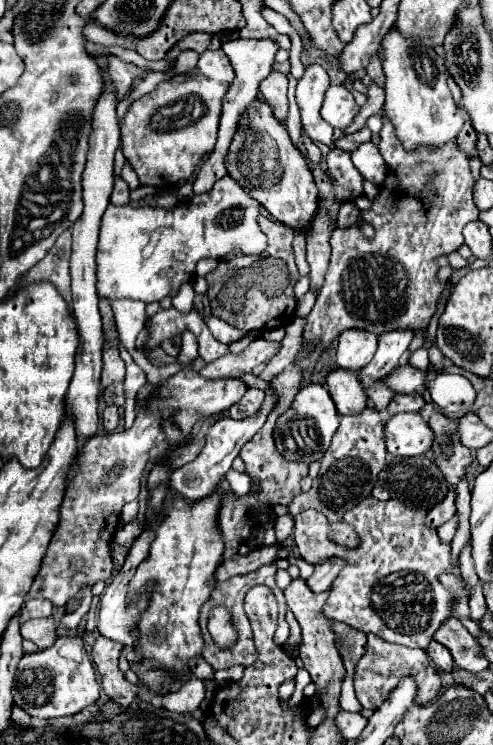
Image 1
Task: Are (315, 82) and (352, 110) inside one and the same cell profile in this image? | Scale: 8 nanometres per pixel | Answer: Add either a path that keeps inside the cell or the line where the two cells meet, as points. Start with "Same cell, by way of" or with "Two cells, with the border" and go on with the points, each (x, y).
Two cells, with the border (331, 86), (330, 89), (326, 92), (322, 104), (321, 115), (322, 118), (333, 129)

